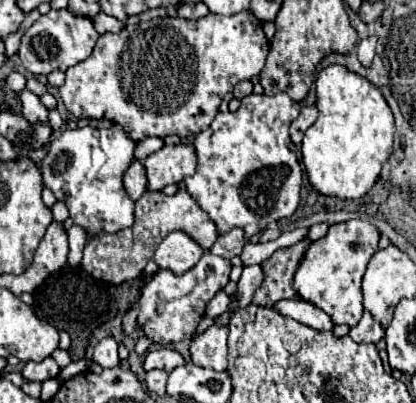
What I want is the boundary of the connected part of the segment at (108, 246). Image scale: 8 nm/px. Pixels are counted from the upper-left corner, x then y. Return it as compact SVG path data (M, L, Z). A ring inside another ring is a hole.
M180 189L176 195L168 197L164 193L150 193L146 191L138 201L134 209L134 225L128 229L120 229L118 233L100 233L92 237L84 247L82 257L82 269L92 275L98 281L120 285L124 281L136 279L146 263L154 257L154 251L162 243L162 239L172 231L184 231L190 235L202 249L210 249L212 243L218 239L216 225L212 225L210 217L196 205L194 197L190 197L184 189Z

